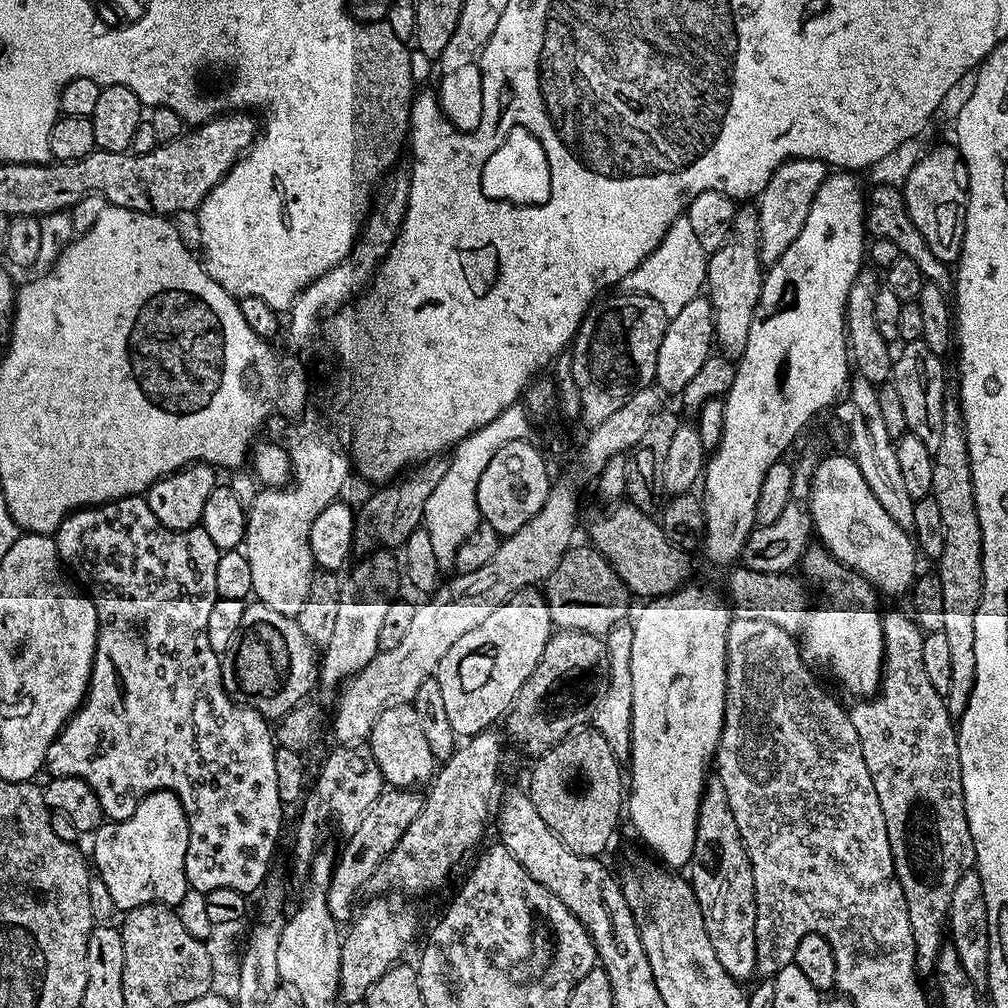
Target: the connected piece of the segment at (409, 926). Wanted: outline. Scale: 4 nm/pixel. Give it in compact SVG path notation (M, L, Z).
M378 894L351 921L352 929L345 931L341 939L341 970L339 999L356 1004L367 997L368 991L401 959L408 944L416 940L420 932L420 912L411 899L400 894Z

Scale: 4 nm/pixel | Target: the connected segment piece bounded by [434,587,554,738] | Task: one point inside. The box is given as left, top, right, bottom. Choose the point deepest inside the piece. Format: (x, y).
(480, 677)

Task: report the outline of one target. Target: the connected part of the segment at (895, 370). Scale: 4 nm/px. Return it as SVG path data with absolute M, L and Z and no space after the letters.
M915 340L901 347L901 352L895 357L892 366L892 379L890 383L898 390L898 398L902 398L902 410L906 414L906 426L908 432L914 437L919 438L931 452L938 450L938 445L942 442L942 414L944 413L944 363L945 361L930 346L926 346L923 340Z

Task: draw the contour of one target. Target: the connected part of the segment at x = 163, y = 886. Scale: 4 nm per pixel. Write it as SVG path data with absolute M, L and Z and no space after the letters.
M149 792L142 802L138 802L130 818L101 824L91 840L91 863L110 890L110 897L117 909L127 910L158 903L175 906L182 902L182 894L190 890L184 869L188 819L180 799L172 792Z

